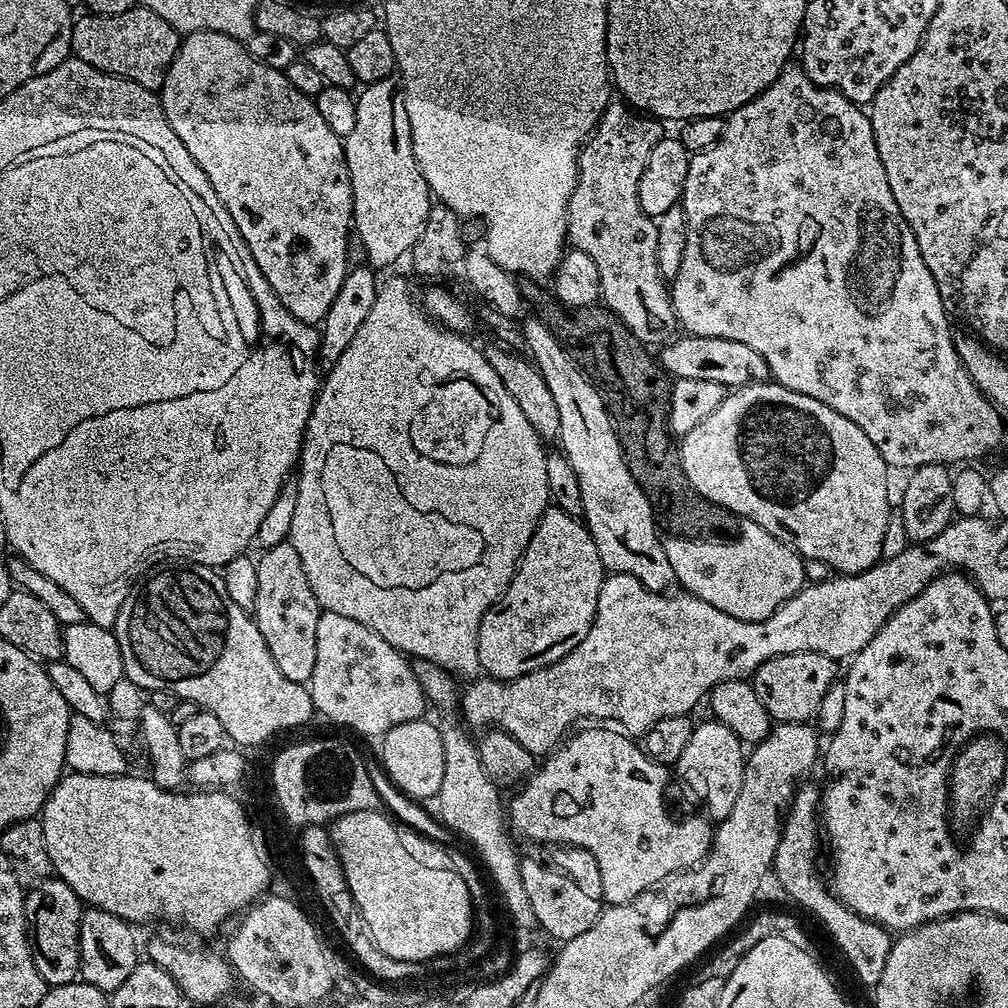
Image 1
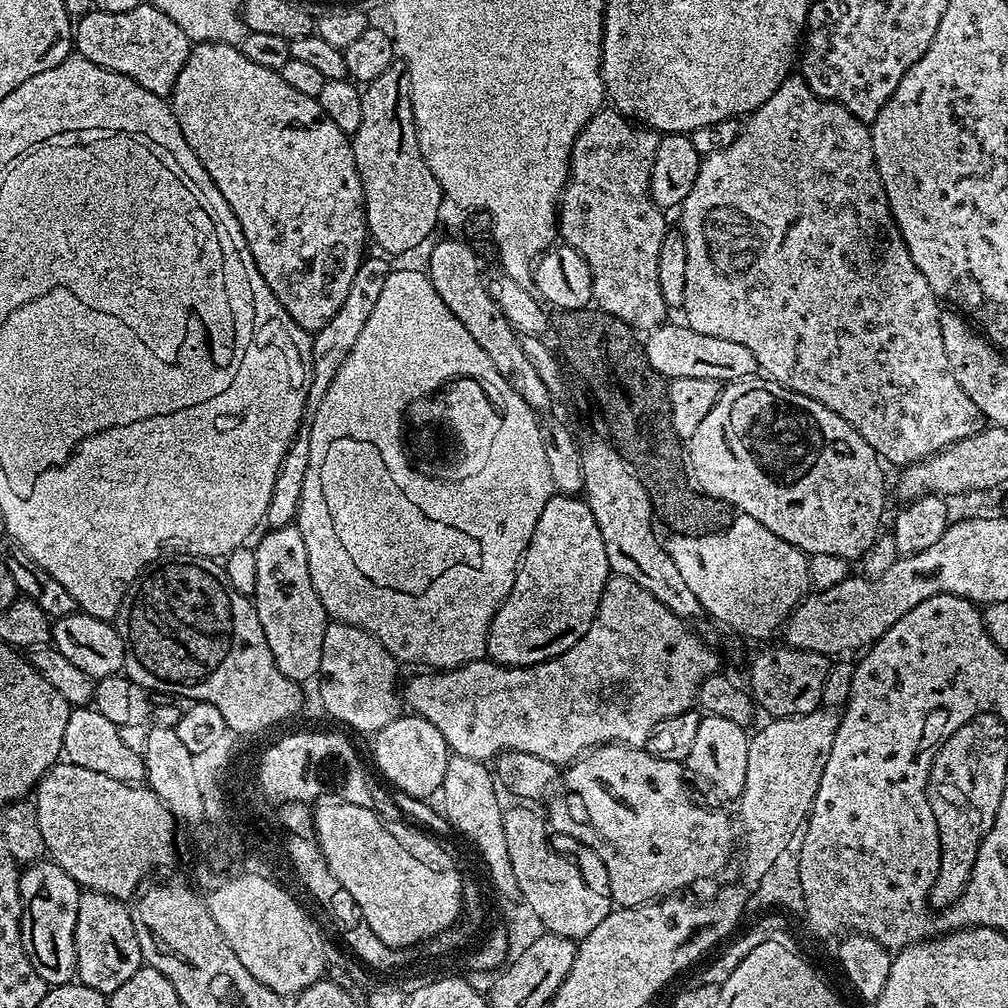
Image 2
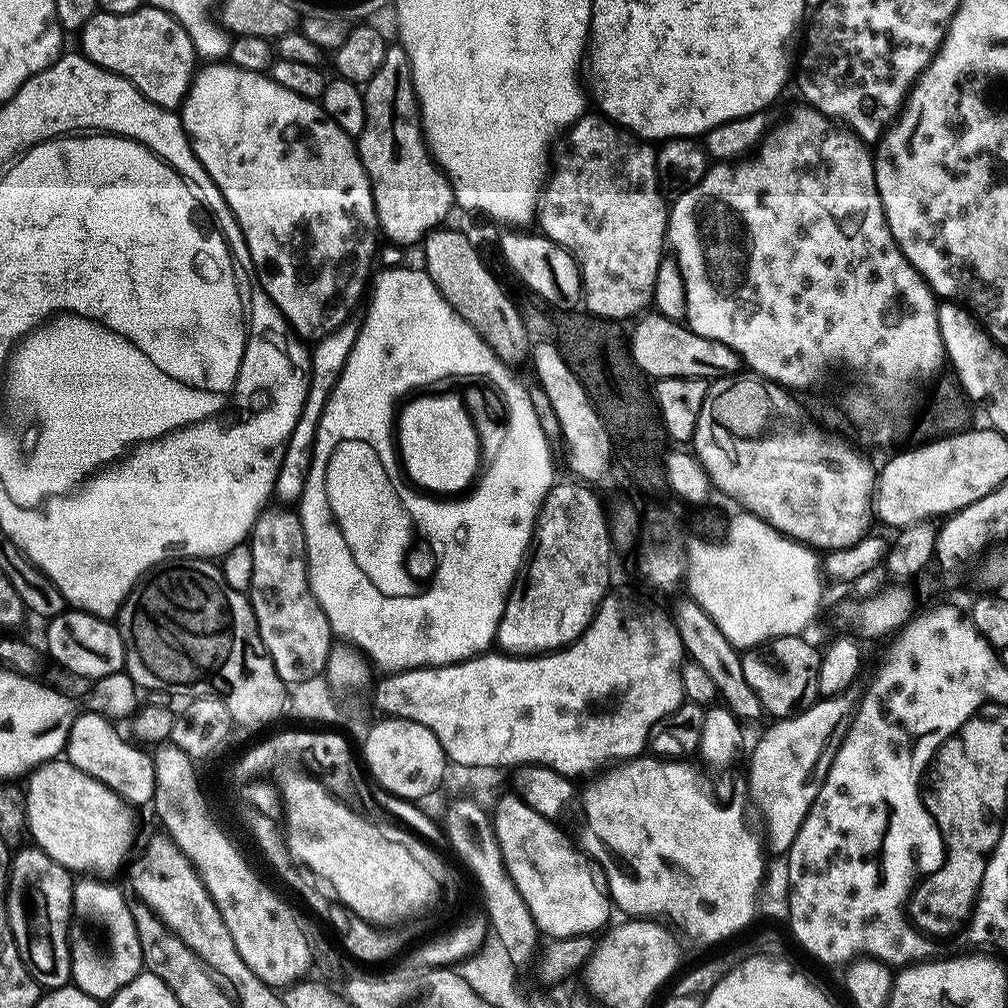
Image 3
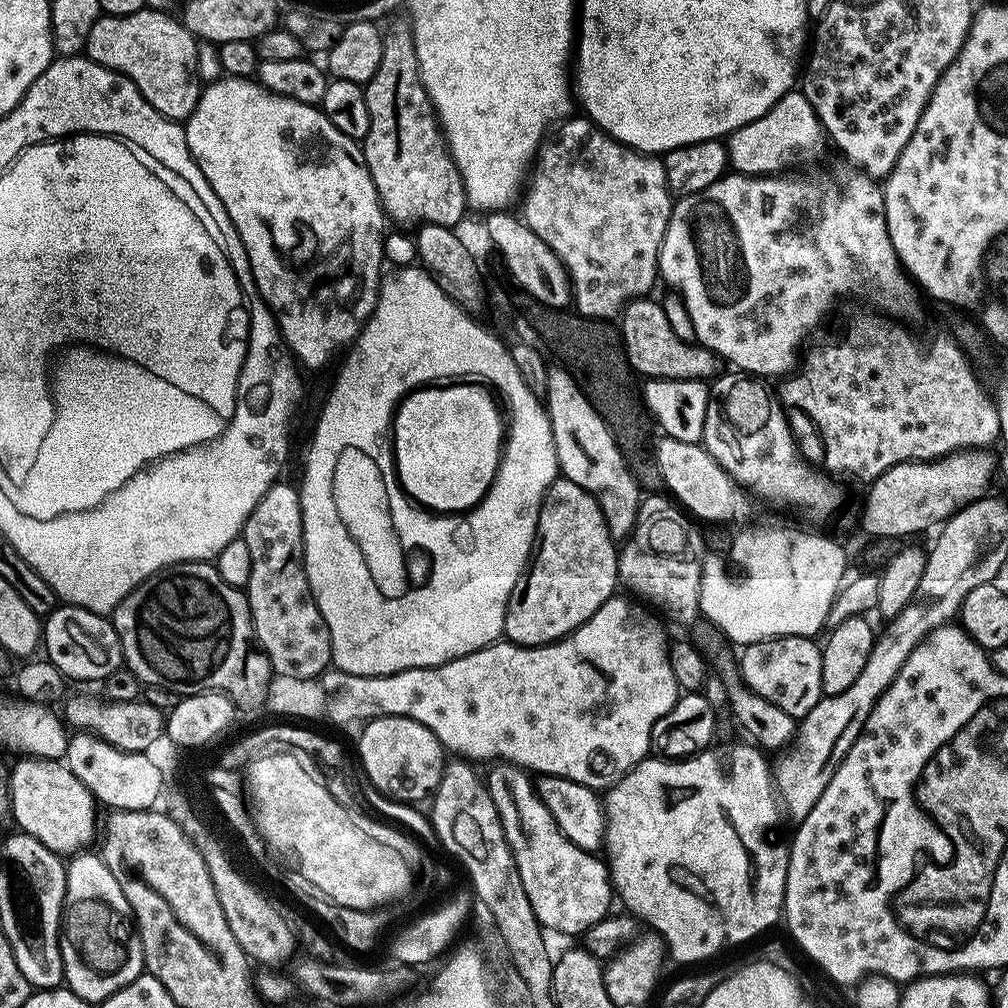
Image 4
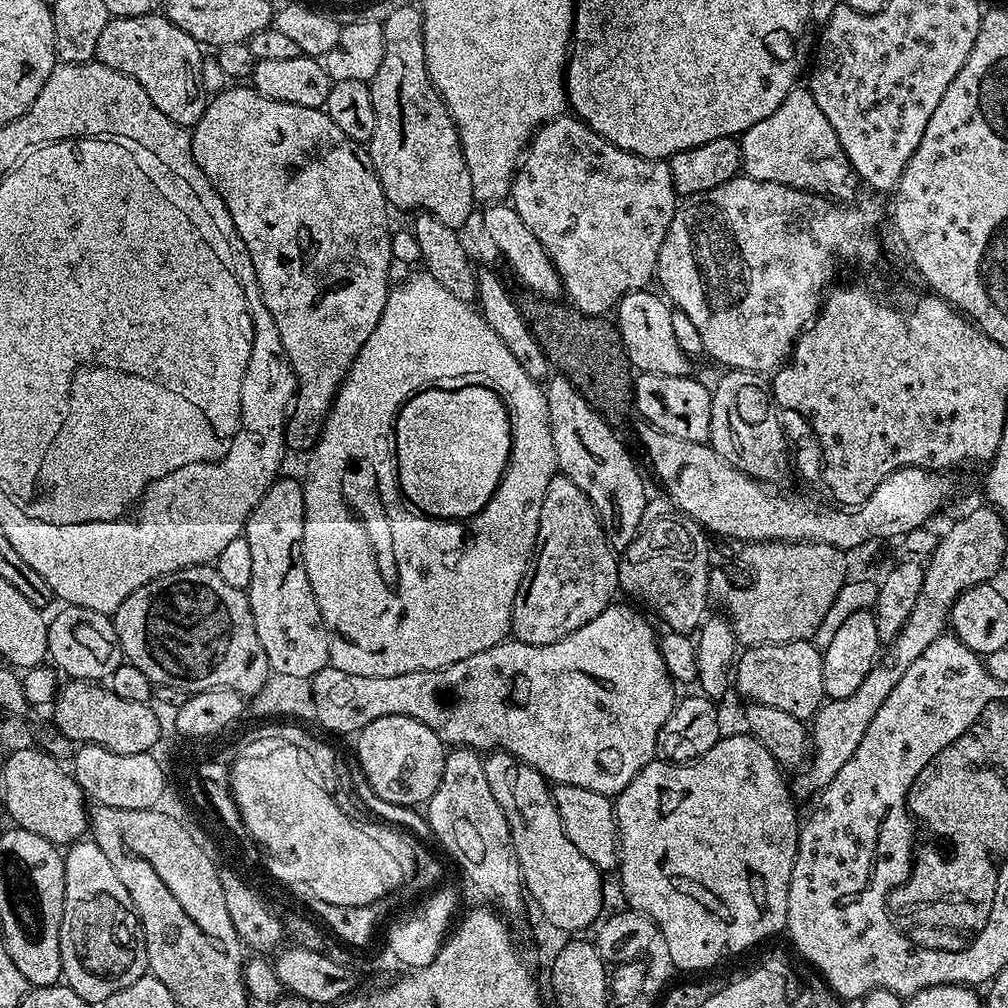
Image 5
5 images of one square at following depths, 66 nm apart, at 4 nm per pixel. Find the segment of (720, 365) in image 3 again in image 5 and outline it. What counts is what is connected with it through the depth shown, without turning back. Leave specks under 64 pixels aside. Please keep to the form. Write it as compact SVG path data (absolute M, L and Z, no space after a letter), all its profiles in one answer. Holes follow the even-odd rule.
M652 290L627 292L614 309L614 323L620 329L629 365L637 373L687 376L693 371L693 361L680 349L678 340L674 338L674 326L670 322L673 309L657 296Z

